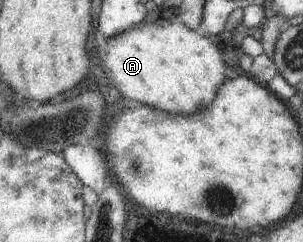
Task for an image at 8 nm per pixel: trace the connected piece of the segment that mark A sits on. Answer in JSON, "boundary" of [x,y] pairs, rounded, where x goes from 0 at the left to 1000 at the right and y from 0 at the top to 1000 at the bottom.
{"boundary":[[[597,95],[439,103],[406,136],[353,157],[347,202],[323,202],[323,223],[399,401],[571,471],[617,479],[677,450],[746,335],[733,211],[683,153]]]}

